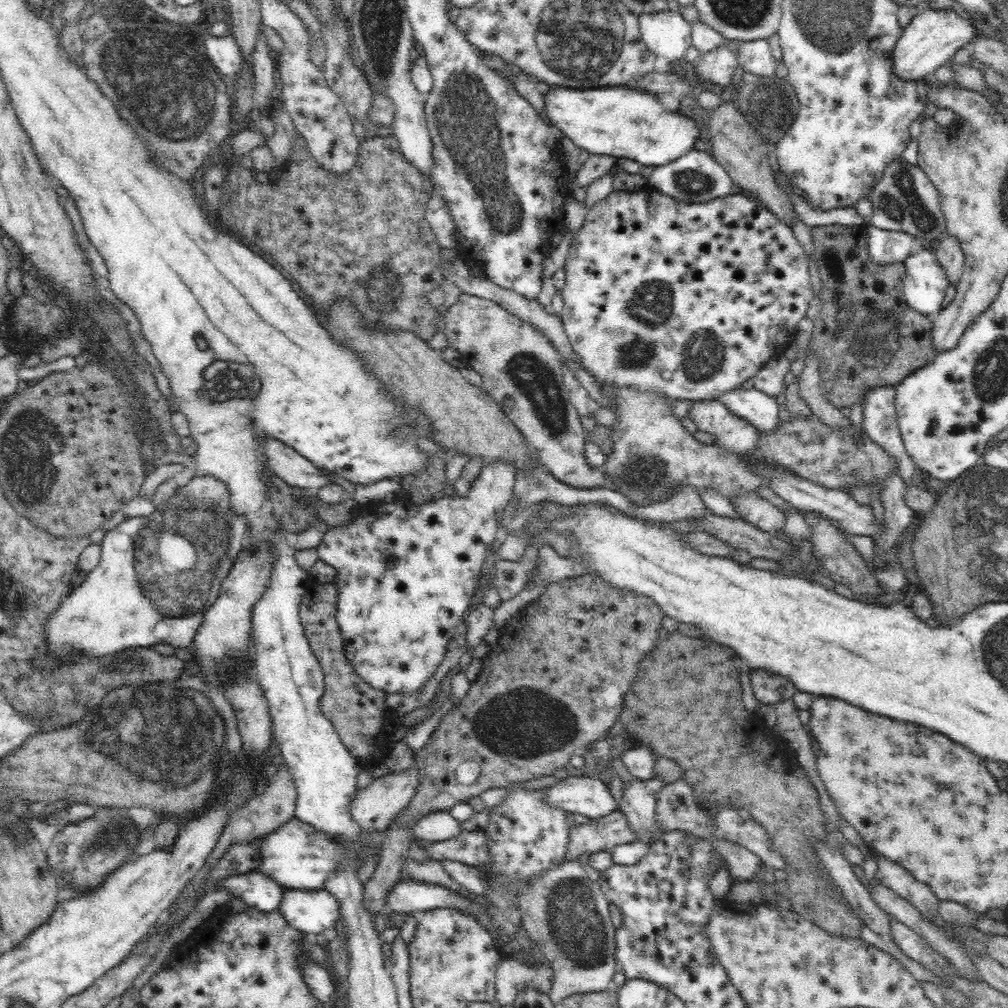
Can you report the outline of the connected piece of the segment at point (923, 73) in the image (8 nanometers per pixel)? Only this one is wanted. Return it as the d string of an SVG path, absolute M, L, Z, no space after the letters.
M933 8L928 9L921 14L916 14L911 22L903 28L899 39L893 46L892 53L892 72L894 76L902 80L923 80L932 77L933 72L936 72L940 66L947 64L952 61L954 53L962 48L964 45L971 42L976 35L988 35L988 37L994 37L994 39L1000 39L1003 36L999 32L995 32L993 28L987 23L988 16L981 18L981 16L969 15L966 12L960 13L957 10L934 10Z

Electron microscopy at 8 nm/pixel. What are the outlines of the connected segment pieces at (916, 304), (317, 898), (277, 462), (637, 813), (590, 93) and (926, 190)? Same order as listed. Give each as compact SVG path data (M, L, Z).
M924 248L905 260L903 295L918 312L932 316L937 313L949 287L946 271L938 262L937 252Z
M286 889L278 912L293 929L313 937L326 928L334 928L340 918L340 905L338 899L324 889Z
M272 437L263 440L263 453L270 469L281 480L293 488L318 488L334 483L324 474L324 470L316 467L296 449L286 446L282 441Z
M652 778L648 780L634 780L625 784L620 801L621 812L624 812L630 829L638 836L638 841L655 844L665 832L656 825L657 793L665 785L664 780Z
M621 85L574 90L552 86L545 94L544 112L563 137L592 154L630 158L646 166L662 166L694 149L701 137L697 121L664 109L652 92Z
M902 159L893 160L882 178L873 186L868 198L873 204L873 212L866 219L866 225L874 225L882 230L904 231L913 237L922 238L922 244L930 246L932 240L940 241L944 236L946 221L939 209L939 194L928 175L914 164Z

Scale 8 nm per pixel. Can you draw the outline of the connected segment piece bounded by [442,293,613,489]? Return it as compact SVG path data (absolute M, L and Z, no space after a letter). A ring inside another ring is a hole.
M462 293L458 301L444 313L445 334L448 346L454 347L463 355L468 364L476 371L483 381L485 389L500 409L521 430L527 444L531 446L548 473L562 483L584 489L612 488L612 480L606 473L588 464L584 457L584 446L587 439L585 428L579 419L577 409L569 399L569 390L563 381L563 360L552 342L532 326L528 321L510 314L504 307L493 300L480 298L472 294Z

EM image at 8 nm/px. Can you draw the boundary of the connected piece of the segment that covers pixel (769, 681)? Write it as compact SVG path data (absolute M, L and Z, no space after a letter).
M759 668L751 672L753 692L760 703L775 705L778 701L792 699L798 692L788 680L778 674L770 674L766 669Z

